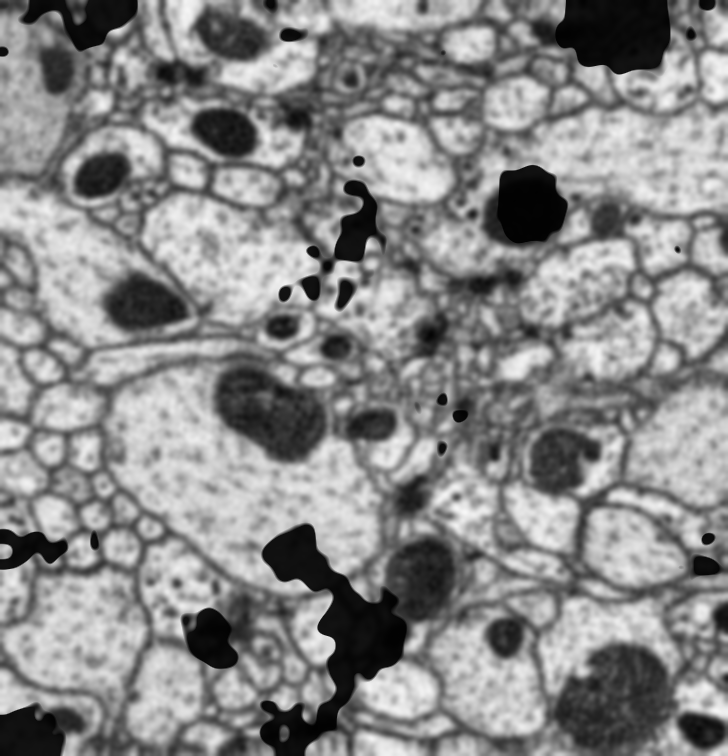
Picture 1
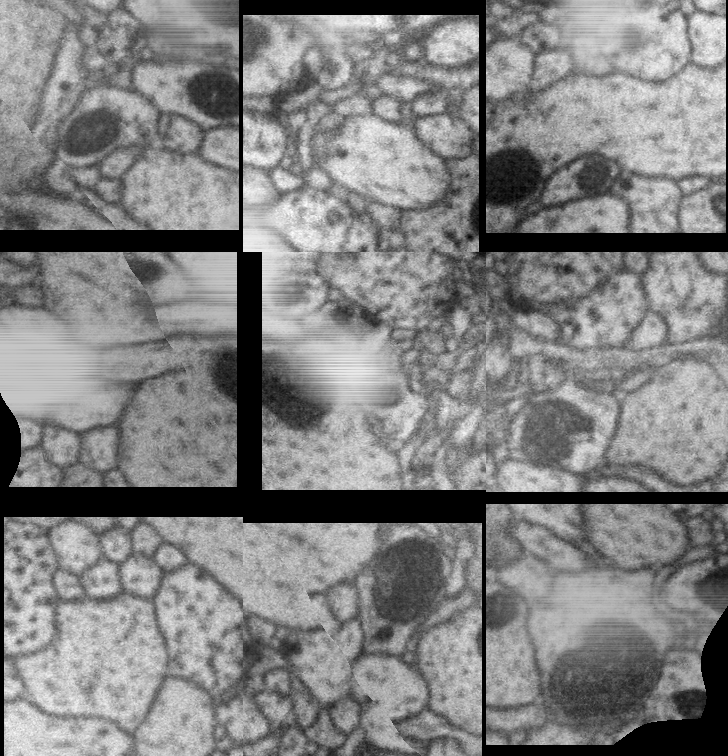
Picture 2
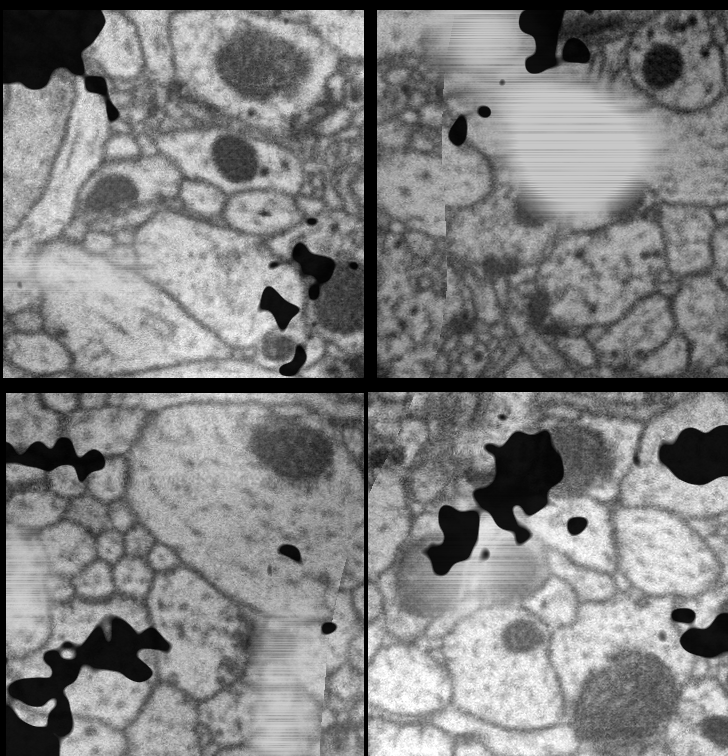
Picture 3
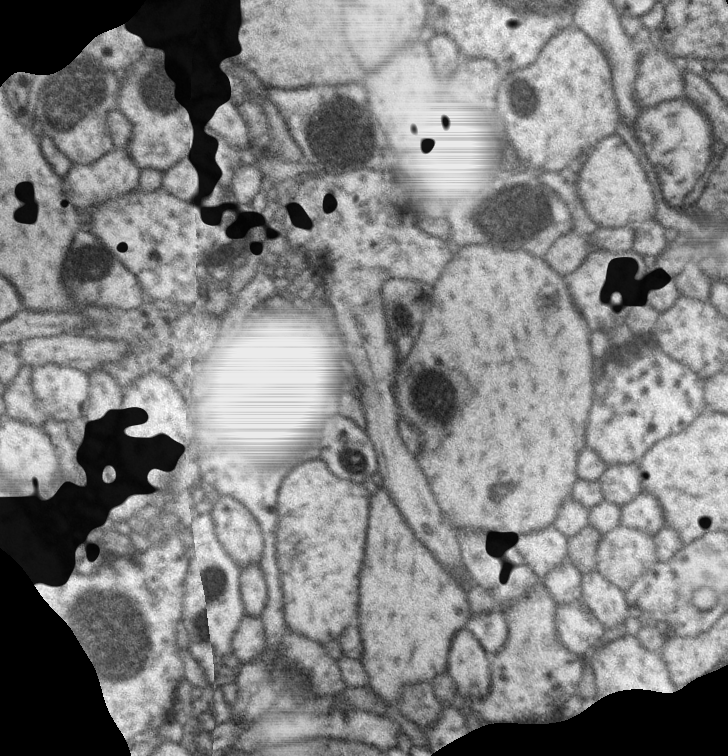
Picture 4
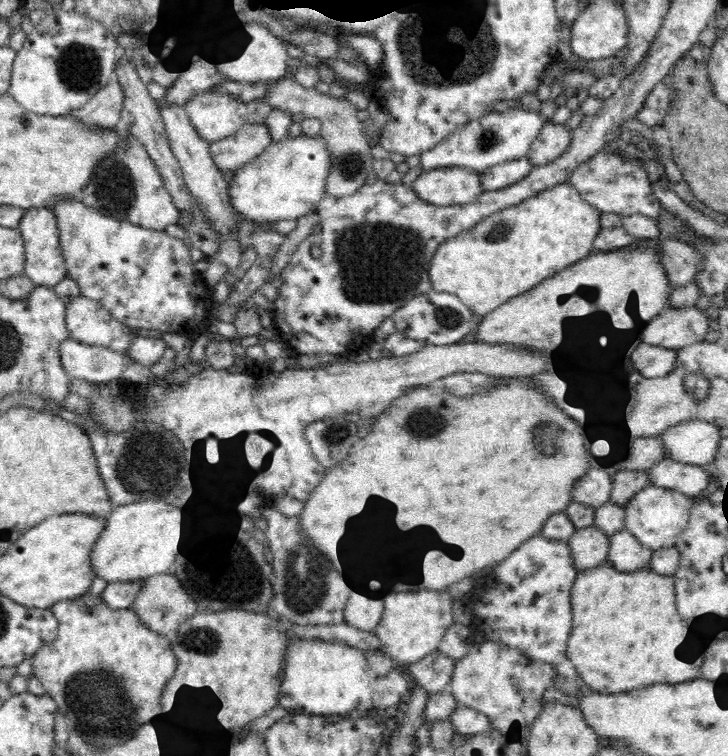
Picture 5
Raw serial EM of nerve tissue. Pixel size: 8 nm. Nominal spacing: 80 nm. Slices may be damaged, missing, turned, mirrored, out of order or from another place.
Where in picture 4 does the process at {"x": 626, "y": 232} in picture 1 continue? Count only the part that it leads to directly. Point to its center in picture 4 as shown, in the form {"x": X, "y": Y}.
{"x": 112, "y": 174}

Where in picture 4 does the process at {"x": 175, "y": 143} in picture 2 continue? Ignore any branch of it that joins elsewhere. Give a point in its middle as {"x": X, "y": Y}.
{"x": 253, "y": 591}

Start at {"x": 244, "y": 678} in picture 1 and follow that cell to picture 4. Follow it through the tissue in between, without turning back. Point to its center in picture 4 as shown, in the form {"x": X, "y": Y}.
{"x": 696, "y": 332}

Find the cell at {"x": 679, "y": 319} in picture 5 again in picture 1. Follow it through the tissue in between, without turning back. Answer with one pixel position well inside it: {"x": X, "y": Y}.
{"x": 27, "y": 330}

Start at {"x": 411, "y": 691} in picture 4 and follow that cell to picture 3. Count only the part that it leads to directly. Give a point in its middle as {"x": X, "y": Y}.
{"x": 12, "y": 297}

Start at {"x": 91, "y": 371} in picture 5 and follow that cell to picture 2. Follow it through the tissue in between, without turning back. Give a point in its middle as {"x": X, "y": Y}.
{"x": 653, "y": 331}

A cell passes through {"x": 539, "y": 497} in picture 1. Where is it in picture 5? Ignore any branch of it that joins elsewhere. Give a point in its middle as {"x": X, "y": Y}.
{"x": 139, "y": 541}

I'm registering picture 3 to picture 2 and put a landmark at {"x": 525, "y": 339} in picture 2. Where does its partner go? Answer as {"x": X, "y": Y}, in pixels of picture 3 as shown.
{"x": 551, "y": 362}

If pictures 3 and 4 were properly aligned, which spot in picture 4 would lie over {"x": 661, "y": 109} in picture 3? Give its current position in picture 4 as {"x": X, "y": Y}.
{"x": 0, "y": 271}

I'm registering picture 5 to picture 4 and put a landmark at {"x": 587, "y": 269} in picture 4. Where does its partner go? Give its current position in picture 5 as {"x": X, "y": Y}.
{"x": 388, "y": 617}

